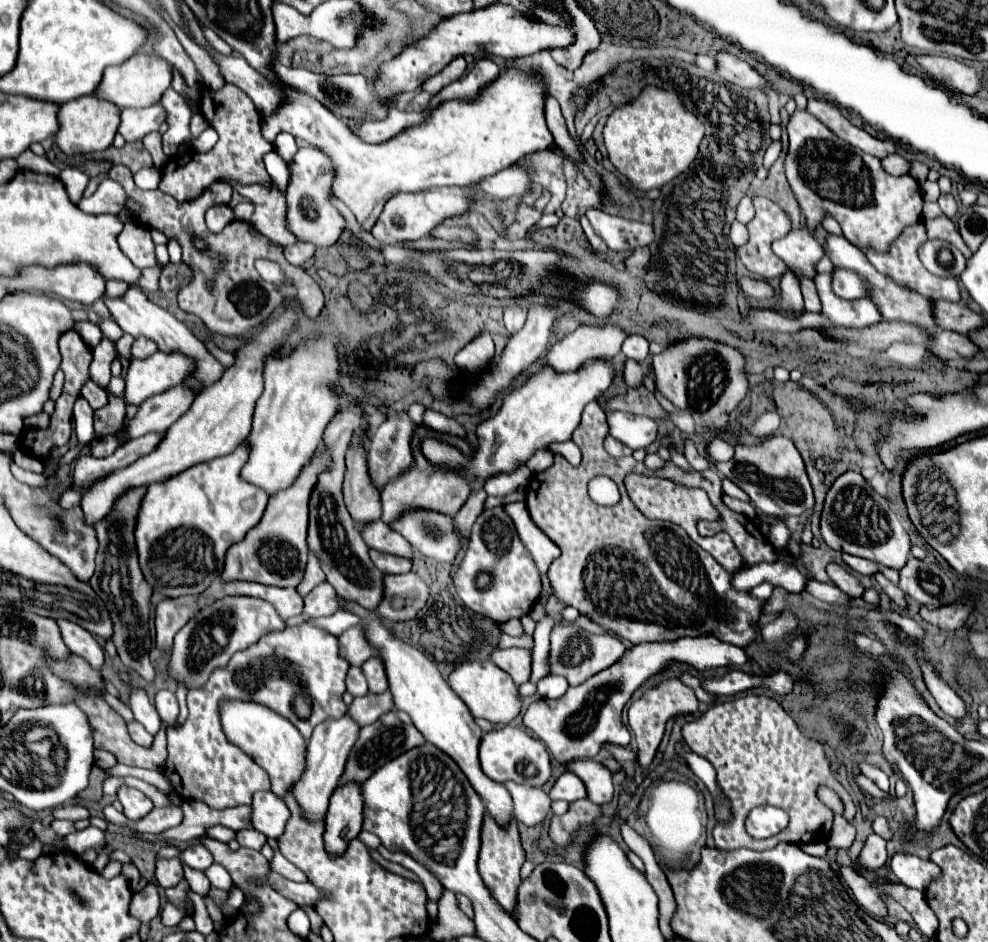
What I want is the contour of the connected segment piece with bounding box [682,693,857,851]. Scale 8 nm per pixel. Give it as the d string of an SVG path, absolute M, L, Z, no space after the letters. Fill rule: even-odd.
M747 693L738 699L715 703L696 721L690 721L682 727L682 737L694 753L714 765L718 783L732 803L734 821L728 827L716 825L712 831L716 847L722 851L734 851L740 847L764 851L776 847L780 841L826 841L832 827L832 811L818 801L818 785L832 785L832 789L844 801L848 821L852 821L856 815L857 809L852 797L832 775L824 745L804 737L794 719L772 697ZM758 805L774 805L784 809L790 817L788 827L770 839L758 841L750 837L744 821L748 813Z

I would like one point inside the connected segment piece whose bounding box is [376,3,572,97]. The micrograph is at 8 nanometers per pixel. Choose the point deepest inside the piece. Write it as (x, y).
(500, 29)

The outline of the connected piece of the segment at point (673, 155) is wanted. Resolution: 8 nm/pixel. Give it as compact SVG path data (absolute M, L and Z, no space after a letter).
M644 87L640 95L616 107L604 125L604 143L612 165L636 189L650 191L664 187L690 167L704 137L704 123L688 111L680 99L660 87Z

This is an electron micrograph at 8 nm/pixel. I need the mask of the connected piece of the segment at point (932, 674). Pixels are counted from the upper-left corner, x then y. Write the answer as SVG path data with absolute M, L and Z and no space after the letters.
M920 661L920 667L922 667L922 671L924 671L924 679L926 679L928 689L930 689L932 697L936 699L938 707L940 707L946 715L950 715L950 717L954 717L954 719L960 719L960 717L964 715L964 701L962 701L956 693L952 693L952 689L950 689L944 681L938 679L934 667L930 667L926 661Z

